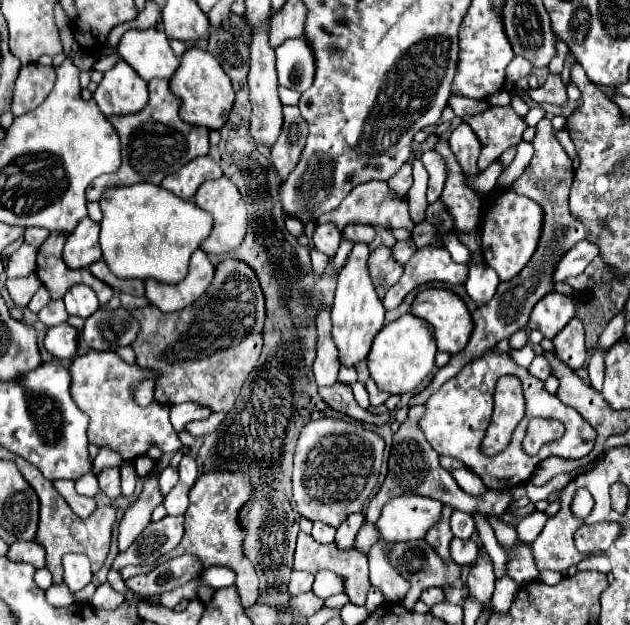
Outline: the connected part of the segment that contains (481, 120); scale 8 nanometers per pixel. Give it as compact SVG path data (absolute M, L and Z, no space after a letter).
M512 105L506 107L490 107L488 111L464 117L476 137L482 143L482 151L478 157L478 169L486 169L494 163L508 147L518 145L522 141L522 133L526 131L526 121L514 113Z

